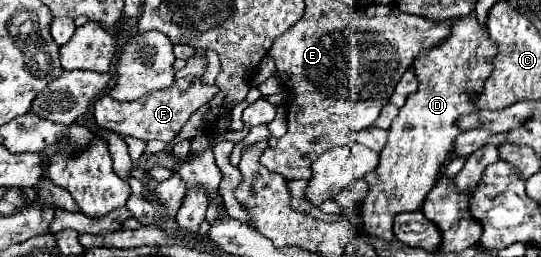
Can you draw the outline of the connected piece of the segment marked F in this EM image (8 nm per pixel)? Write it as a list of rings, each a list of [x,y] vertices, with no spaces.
[[[190,75],[190,77],[176,79],[174,85],[168,87],[166,91],[150,93],[150,95],[146,95],[146,97],[142,97],[138,101],[130,101],[130,103],[116,101],[116,99],[110,99],[108,95],[102,95],[94,103],[94,119],[102,129],[114,131],[114,133],[118,133],[122,137],[130,135],[130,137],[138,137],[138,139],[144,139],[144,141],[158,139],[158,141],[168,143],[184,127],[188,117],[198,107],[212,101],[216,97],[216,93],[218,93],[216,85],[204,85],[200,79]]]

